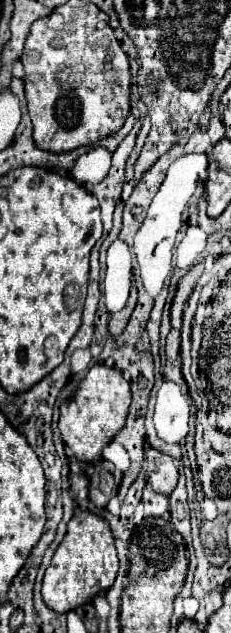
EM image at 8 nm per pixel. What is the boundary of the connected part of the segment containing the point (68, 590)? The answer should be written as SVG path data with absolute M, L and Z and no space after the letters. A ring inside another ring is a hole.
M82 511L70 519L66 537L56 549L50 567L44 573L42 599L52 611L66 615L76 607L90 603L98 593L106 593L114 585L116 573L118 557L108 521L90 511Z

